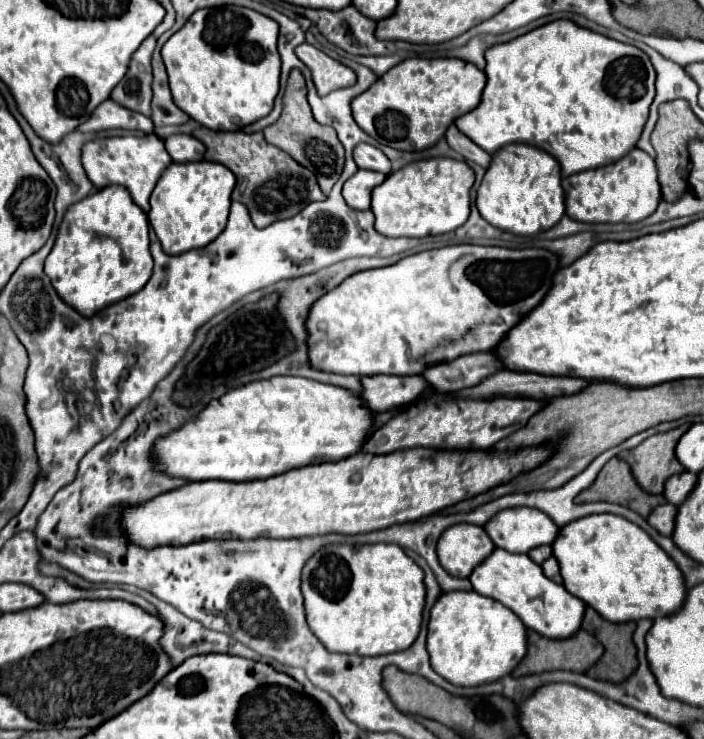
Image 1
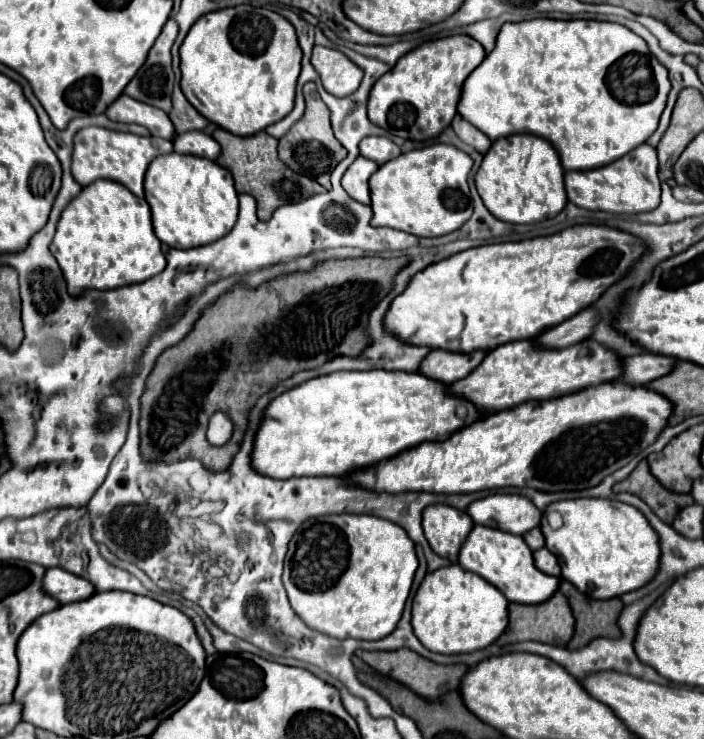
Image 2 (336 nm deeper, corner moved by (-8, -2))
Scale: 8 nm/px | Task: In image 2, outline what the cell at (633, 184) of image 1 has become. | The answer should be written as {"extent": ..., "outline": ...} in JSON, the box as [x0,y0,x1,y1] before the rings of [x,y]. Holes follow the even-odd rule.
{"extent":[564,144,660,214],"outline":[[[640,144],[620,160],[594,168],[564,174],[568,200],[586,210],[602,210],[612,214],[640,214],[658,208],[660,204],[660,180],[658,180],[658,158],[656,148]]]}

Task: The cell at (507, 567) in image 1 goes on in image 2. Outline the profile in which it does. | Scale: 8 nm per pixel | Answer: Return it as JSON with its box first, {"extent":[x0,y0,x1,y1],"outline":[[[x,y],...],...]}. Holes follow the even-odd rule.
{"extent":[458,526,560,604],"outline":[[[486,526],[472,528],[464,546],[460,548],[458,564],[464,570],[482,576],[490,584],[494,584],[510,602],[518,604],[544,604],[544,600],[550,600],[560,588],[560,578],[548,576],[534,566],[532,550],[526,546],[522,536],[514,536]]]}

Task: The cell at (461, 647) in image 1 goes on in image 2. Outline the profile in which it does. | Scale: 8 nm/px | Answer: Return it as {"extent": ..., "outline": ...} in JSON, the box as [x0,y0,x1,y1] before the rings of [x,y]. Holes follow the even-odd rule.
{"extent":[412,564,508,654],"outline":[[[458,564],[428,572],[412,602],[412,628],[418,640],[438,654],[470,654],[494,644],[508,628],[506,596]]]}

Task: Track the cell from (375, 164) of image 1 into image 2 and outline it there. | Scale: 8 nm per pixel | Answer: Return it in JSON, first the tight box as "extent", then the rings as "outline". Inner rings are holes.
{"extent":[360,136,400,166],"outline":[[[368,136],[360,142],[360,156],[376,162],[378,166],[394,160],[400,156],[400,148],[390,138]]]}

